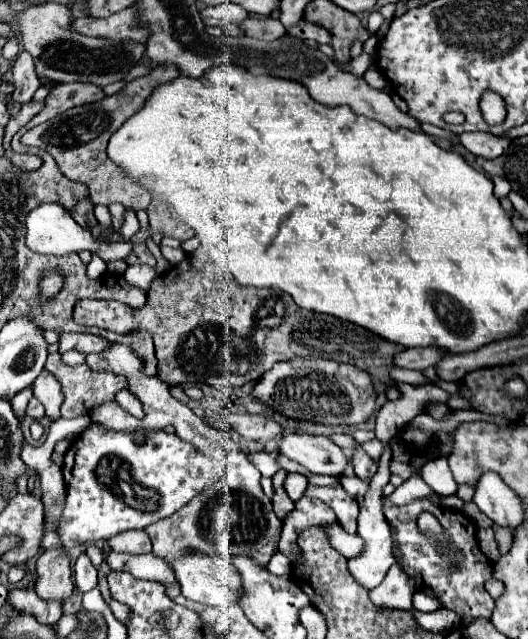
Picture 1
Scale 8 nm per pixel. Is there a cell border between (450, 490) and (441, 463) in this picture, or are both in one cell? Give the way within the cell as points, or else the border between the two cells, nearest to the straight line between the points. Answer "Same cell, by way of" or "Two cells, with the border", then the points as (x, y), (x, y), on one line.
Same cell, by way of (443, 477)

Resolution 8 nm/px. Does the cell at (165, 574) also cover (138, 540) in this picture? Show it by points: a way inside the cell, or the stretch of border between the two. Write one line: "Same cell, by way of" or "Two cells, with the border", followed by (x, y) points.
Two cells, with the border (112, 551), (133, 555), (152, 553)

